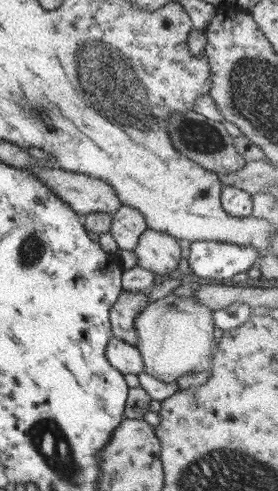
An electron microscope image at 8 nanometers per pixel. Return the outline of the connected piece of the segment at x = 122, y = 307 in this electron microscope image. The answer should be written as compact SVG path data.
M122 290L110 311L110 324L115 338L137 347L139 334L135 327L135 318L140 312L144 312L147 303L148 293L145 294L143 290Z

